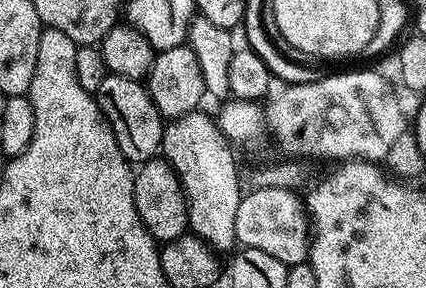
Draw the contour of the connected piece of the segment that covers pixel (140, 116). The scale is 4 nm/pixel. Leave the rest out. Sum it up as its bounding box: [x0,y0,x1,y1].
[96,73,164,164]

